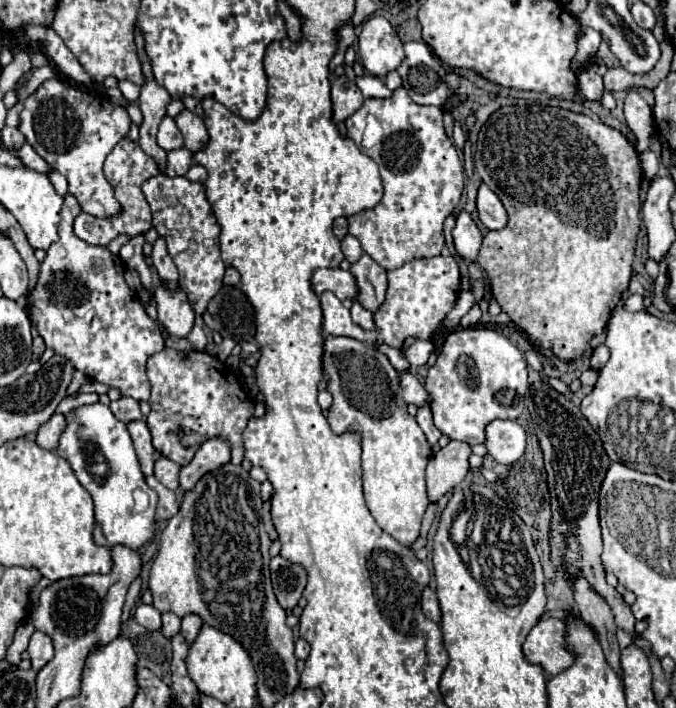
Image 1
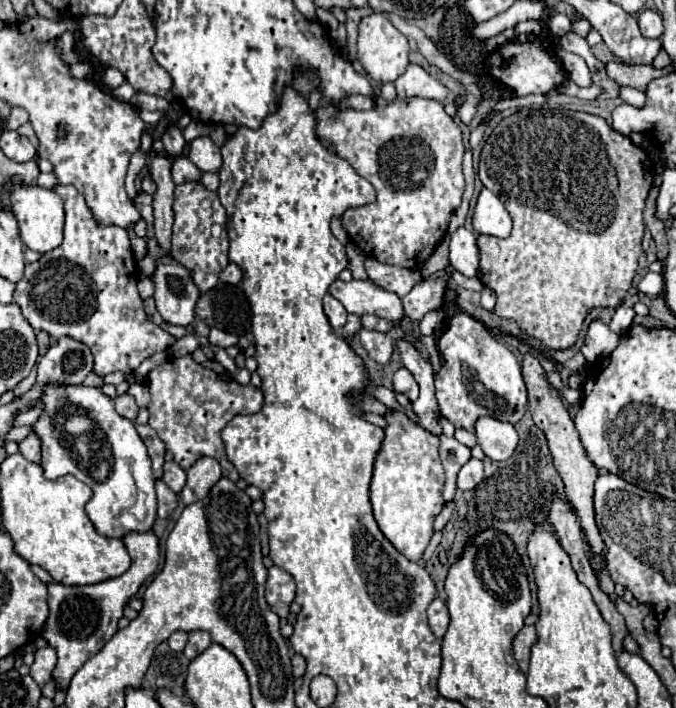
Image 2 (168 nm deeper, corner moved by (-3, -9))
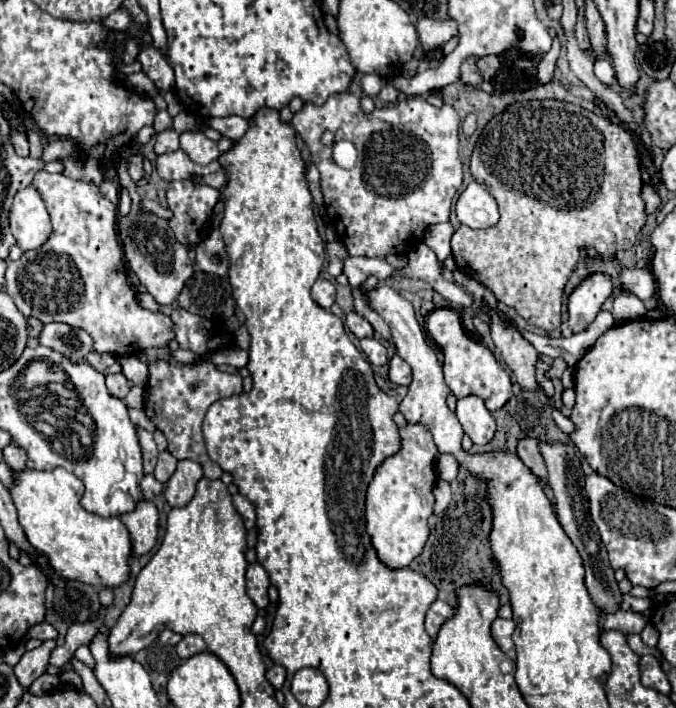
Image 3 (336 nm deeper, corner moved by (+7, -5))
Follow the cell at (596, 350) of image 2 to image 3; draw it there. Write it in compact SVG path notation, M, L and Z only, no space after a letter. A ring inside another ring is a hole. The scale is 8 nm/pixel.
M592 274L590 278L586 278L570 294L570 302L568 302L570 330L574 334L586 330L590 322L594 322L596 314L600 312L600 306L608 296L612 296L612 282L608 276Z

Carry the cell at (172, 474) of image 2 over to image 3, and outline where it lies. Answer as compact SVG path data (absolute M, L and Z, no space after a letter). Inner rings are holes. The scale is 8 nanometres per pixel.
M160 452L158 454L158 464L156 464L156 470L154 470L154 476L156 476L156 480L158 482L162 482L162 484L166 484L168 482L168 478L174 474L174 470L176 470L176 458L172 458L172 454L168 454L168 452Z

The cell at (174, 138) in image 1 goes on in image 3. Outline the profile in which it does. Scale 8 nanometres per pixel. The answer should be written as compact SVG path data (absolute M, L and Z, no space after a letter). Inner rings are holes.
M172 128L156 134L156 146L154 146L154 152L156 152L156 154L174 152L174 150L178 150L178 148L180 148L180 146L178 146L178 134L176 134Z

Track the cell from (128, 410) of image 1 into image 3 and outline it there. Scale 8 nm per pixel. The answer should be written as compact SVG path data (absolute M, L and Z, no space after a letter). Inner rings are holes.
M110 374L110 376L106 376L106 388L114 398L122 400L122 398L126 398L126 394L130 390L130 384L122 374Z

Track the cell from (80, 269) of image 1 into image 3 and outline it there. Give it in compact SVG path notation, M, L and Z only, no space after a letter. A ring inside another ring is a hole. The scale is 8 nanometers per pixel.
M40 170L32 186L42 194L52 218L50 238L36 250L24 252L16 262L8 262L6 294L14 300L16 308L26 316L38 318L42 324L62 322L72 328L86 330L94 340L94 352L120 356L138 356L144 348L166 346L174 340L174 324L162 312L154 314L140 306L134 290L126 280L124 248L116 232L116 206L92 184L66 178L64 174L48 174Z

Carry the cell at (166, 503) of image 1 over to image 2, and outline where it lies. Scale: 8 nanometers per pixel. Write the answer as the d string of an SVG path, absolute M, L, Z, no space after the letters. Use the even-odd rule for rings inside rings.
M156 480L156 496L158 496L158 518L166 518L174 512L178 494L174 494L162 480Z

